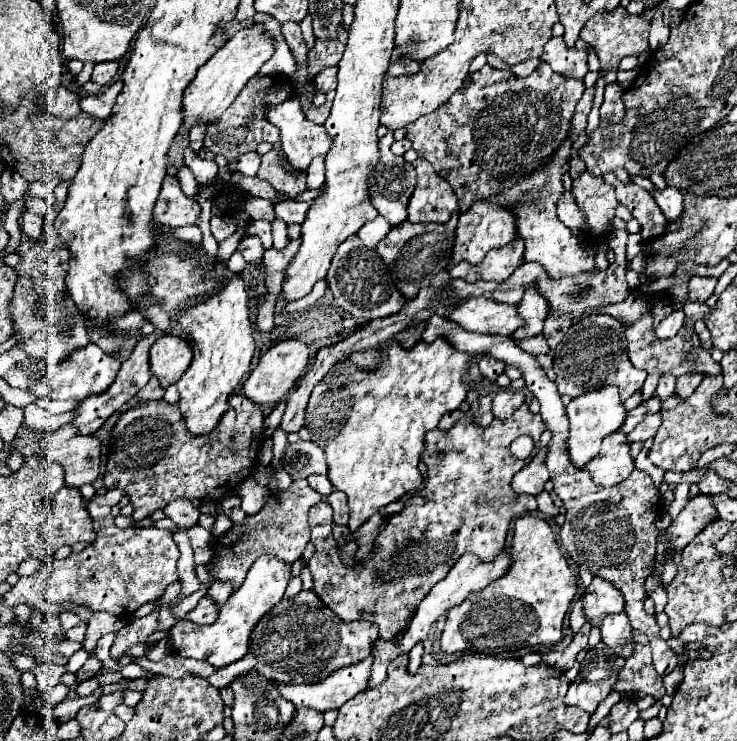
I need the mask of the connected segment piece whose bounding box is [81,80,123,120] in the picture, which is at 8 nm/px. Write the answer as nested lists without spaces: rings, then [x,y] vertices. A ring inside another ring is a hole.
[[[117,80],[115,84],[107,86],[101,94],[81,98],[81,110],[87,112],[89,116],[95,116],[95,118],[101,118],[101,120],[109,120],[109,116],[113,112],[113,104],[115,104],[121,88],[123,88],[123,82]]]

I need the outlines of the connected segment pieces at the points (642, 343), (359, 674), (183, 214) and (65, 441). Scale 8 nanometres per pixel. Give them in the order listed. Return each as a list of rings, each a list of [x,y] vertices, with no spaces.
[[[651,312],[643,318],[639,318],[637,322],[633,322],[631,328],[625,330],[627,336],[627,352],[629,352],[629,360],[637,366],[643,368],[647,372],[647,380],[641,388],[641,396],[651,398],[655,396],[655,388],[657,388],[657,380],[663,374],[673,374],[673,376],[683,376],[689,372],[699,372],[703,376],[717,376],[721,374],[721,366],[711,358],[709,350],[701,344],[697,332],[693,330],[693,326],[683,326],[681,332],[675,338],[669,340],[657,340],[657,336],[653,334],[653,316]]]
[[[371,656],[349,666],[339,672],[329,674],[325,680],[317,684],[275,684],[273,686],[285,696],[285,700],[293,702],[295,708],[313,708],[319,712],[339,710],[355,694],[363,692],[369,680]]]
[[[165,176],[159,198],[153,208],[155,220],[169,228],[181,228],[181,226],[195,226],[199,220],[199,214],[201,214],[201,208],[197,200],[189,200],[181,192],[177,178]]]
[[[67,424],[67,426],[61,426],[59,430],[51,432],[51,434],[45,434],[41,440],[39,440],[39,456],[43,458],[49,458],[53,462],[59,462],[65,470],[65,484],[71,486],[71,488],[81,488],[83,484],[91,484],[97,476],[99,476],[99,446],[101,442],[95,438],[95,436],[81,436],[77,434],[77,430]]]

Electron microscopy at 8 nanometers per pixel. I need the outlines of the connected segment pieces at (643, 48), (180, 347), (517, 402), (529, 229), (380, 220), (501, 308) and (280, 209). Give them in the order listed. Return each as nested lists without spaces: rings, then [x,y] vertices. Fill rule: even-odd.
[[[617,6],[611,12],[609,10],[597,12],[593,18],[589,18],[585,22],[585,28],[581,30],[581,38],[589,46],[593,46],[593,50],[597,52],[603,74],[609,72],[609,70],[617,70],[617,64],[621,62],[621,58],[625,58],[629,54],[647,52],[649,50],[647,36],[649,36],[649,22],[643,20],[641,16],[629,16],[625,12],[625,8],[621,8],[621,6]]]
[[[159,336],[149,352],[151,374],[159,380],[161,388],[175,384],[181,374],[189,368],[193,358],[191,346],[187,340],[177,336]]]
[[[499,390],[493,398],[493,414],[497,418],[509,418],[525,402],[525,392],[521,390]]]
[[[567,136],[561,142],[561,148],[549,158],[549,164],[543,164],[537,172],[531,172],[531,176],[527,176],[521,184],[513,184],[513,188],[501,190],[495,196],[487,198],[489,204],[505,204],[505,208],[513,204],[513,208],[517,208],[517,234],[525,240],[523,260],[541,264],[551,278],[595,268],[593,248],[587,250],[585,246],[587,242],[573,236],[573,232],[557,218],[557,212],[555,212],[559,198],[565,194],[563,172],[571,160],[571,152],[573,152],[571,138]]]
[[[377,216],[375,220],[367,222],[367,224],[357,232],[357,236],[359,236],[359,240],[361,240],[367,248],[375,248],[375,246],[379,244],[379,240],[381,240],[389,230],[391,230],[391,224],[389,224],[383,216]]]
[[[487,298],[467,300],[457,310],[453,310],[449,318],[469,332],[503,334],[503,336],[513,334],[519,326],[525,324],[515,306],[493,302]]]
[[[283,200],[275,204],[275,218],[287,224],[301,224],[305,220],[305,212],[309,210],[309,202],[293,202]]]

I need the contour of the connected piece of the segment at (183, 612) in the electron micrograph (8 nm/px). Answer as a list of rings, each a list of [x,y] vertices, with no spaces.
[[[207,582],[207,584],[201,584],[201,588],[197,590],[197,592],[193,592],[191,596],[185,596],[185,598],[181,598],[179,600],[179,604],[177,606],[173,606],[171,608],[171,612],[173,612],[173,616],[177,618],[177,620],[183,620],[189,612],[191,612],[191,608],[193,606],[197,606],[197,602],[207,594],[207,588],[209,588],[209,584],[211,582]]]

